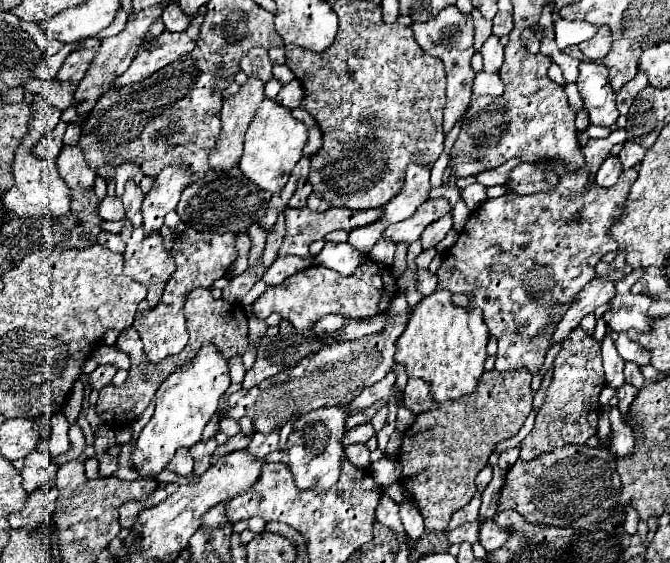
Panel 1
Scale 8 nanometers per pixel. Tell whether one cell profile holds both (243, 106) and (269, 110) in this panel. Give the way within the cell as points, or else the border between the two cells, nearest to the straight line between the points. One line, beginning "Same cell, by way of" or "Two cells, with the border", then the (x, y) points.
Two cells, with the border (238, 167), (243, 153), (246, 131), (253, 116), (257, 113), (261, 102), (266, 98)

